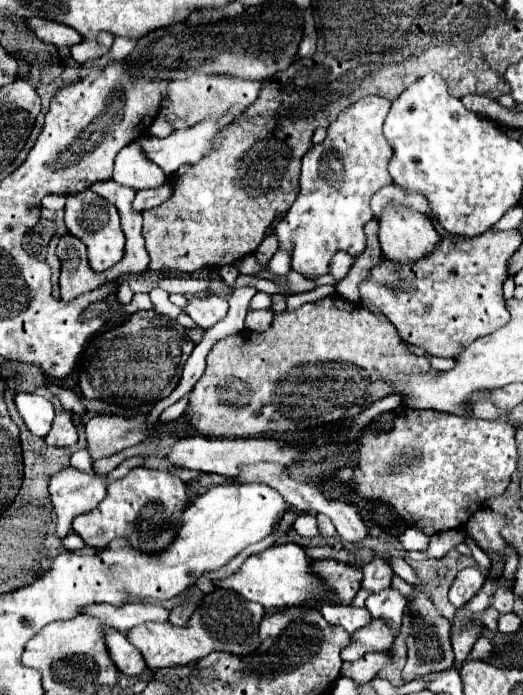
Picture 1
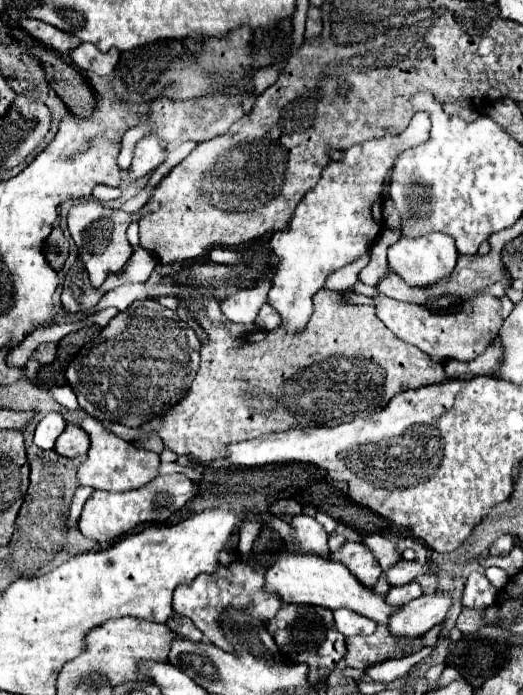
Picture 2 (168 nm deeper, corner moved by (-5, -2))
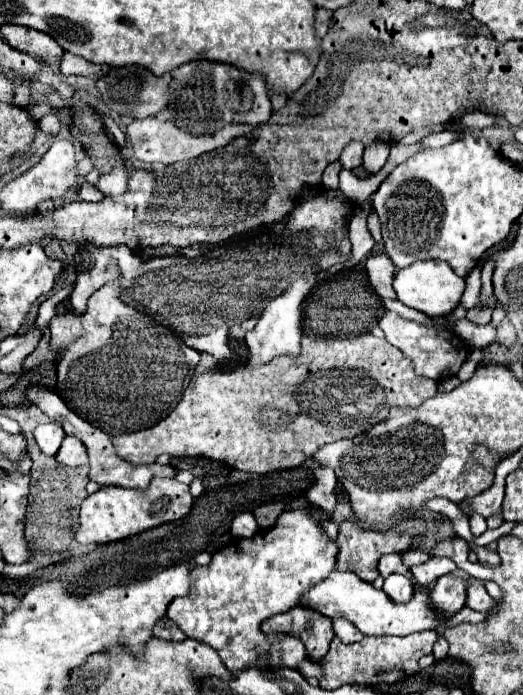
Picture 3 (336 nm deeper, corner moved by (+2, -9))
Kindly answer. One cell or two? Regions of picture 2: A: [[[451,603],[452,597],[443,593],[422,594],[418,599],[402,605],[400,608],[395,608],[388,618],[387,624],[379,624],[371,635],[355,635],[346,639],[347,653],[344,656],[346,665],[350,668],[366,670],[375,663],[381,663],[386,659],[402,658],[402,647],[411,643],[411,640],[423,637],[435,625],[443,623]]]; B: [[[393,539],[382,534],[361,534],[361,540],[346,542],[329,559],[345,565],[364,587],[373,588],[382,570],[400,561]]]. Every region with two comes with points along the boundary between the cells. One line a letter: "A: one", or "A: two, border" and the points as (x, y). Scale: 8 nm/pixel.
A: two, border (387, 624), (386, 628), (392, 635), (410, 640)
B: two, border (361, 540), (373, 555), (383, 569)

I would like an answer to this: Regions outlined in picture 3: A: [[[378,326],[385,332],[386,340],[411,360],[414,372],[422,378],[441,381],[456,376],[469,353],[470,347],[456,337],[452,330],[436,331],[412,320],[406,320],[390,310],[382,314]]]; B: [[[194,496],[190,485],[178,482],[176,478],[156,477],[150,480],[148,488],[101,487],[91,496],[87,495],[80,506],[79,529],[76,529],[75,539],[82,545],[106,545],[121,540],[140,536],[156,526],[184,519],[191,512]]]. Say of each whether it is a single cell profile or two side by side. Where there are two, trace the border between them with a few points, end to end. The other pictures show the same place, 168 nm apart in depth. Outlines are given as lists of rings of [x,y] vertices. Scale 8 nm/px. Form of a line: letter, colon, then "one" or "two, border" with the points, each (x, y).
A: one
B: one

